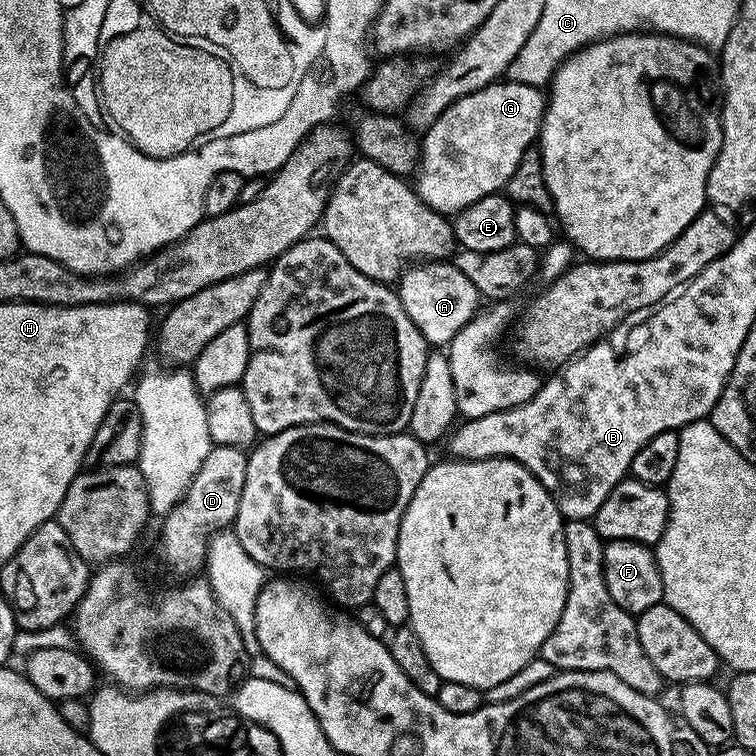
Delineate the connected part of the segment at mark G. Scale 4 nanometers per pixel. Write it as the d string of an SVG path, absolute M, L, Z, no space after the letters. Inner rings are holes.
M504 78L446 106L446 110L438 114L436 121L428 125L422 136L420 163L414 176L414 187L422 202L436 212L455 214L466 210L466 206L474 206L478 198L503 193L522 154L537 143L545 103L546 96L541 89Z

